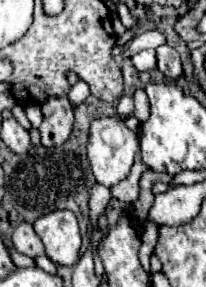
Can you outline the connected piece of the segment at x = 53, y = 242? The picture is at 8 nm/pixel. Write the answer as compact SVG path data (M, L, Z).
M50 212L34 222L34 230L44 242L46 254L56 264L74 266L80 254L80 230L74 212Z

